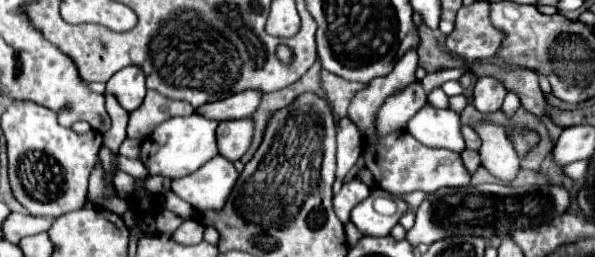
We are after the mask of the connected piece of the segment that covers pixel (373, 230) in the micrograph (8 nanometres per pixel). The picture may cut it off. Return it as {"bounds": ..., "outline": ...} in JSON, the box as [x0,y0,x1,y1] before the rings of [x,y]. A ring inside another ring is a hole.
{"bounds":[352,190,410,236],"outline":[[[376,190],[372,192],[364,202],[360,202],[354,210],[352,210],[352,222],[358,226],[358,230],[362,230],[366,236],[388,236],[390,230],[398,224],[400,216],[406,214],[410,210],[410,206],[400,200],[398,202],[398,212],[392,214],[392,216],[384,216],[380,212],[374,210],[374,200],[380,198],[380,196],[386,196],[384,190]]]}

